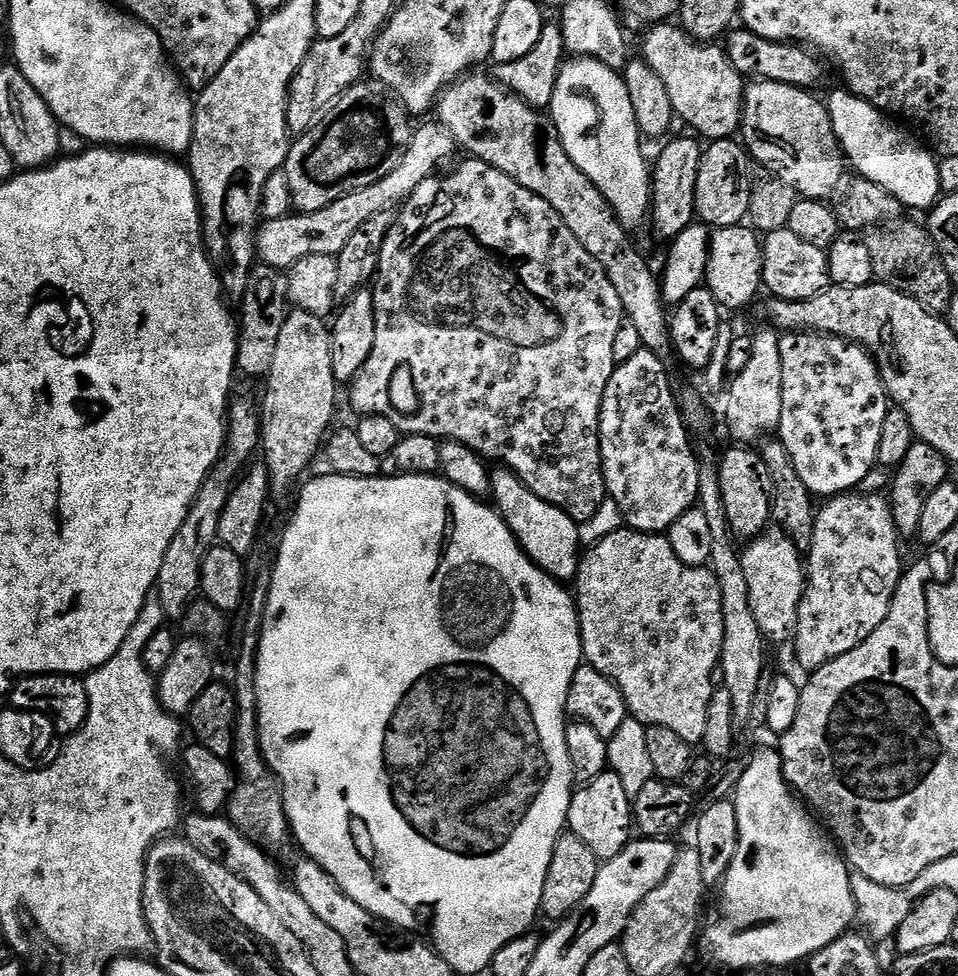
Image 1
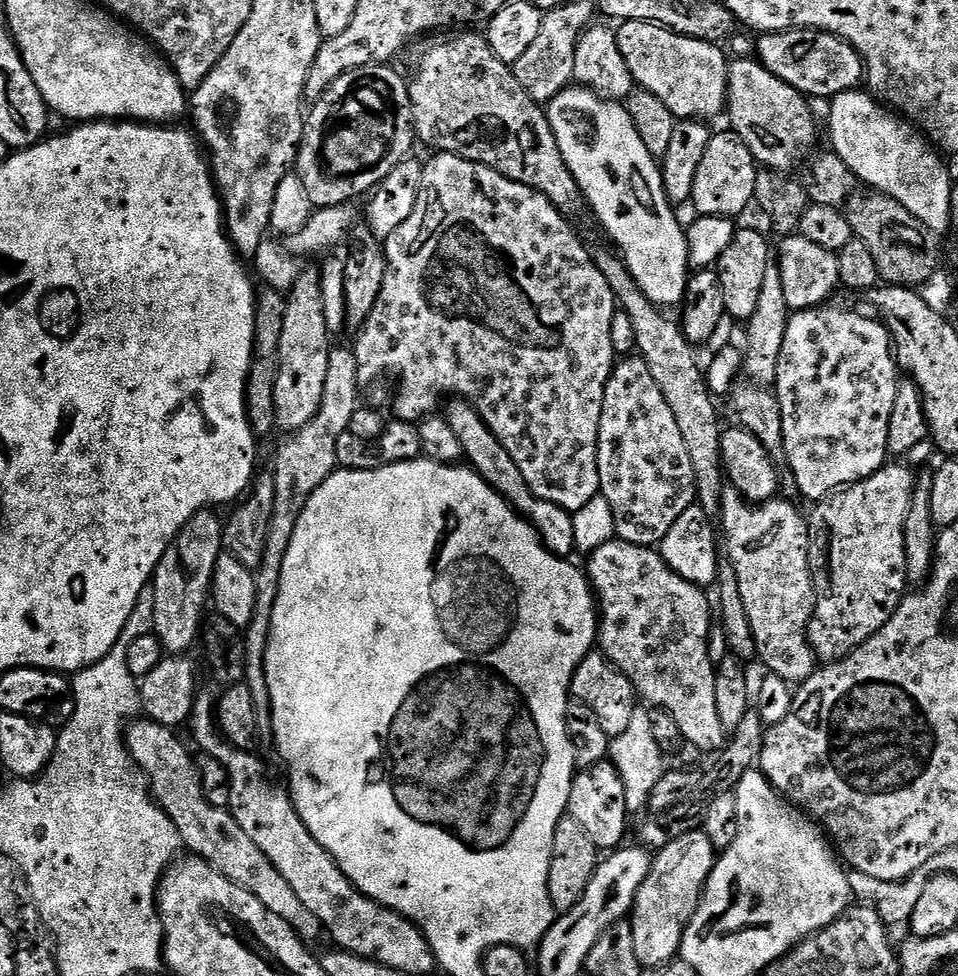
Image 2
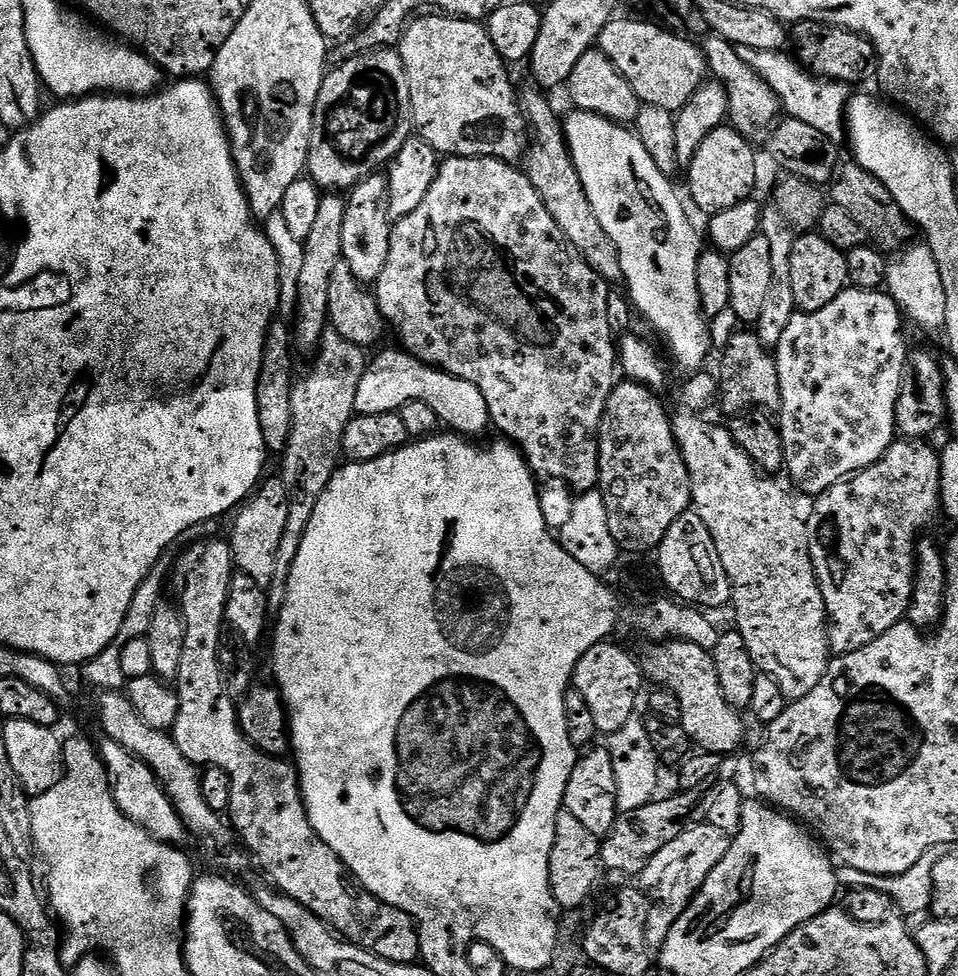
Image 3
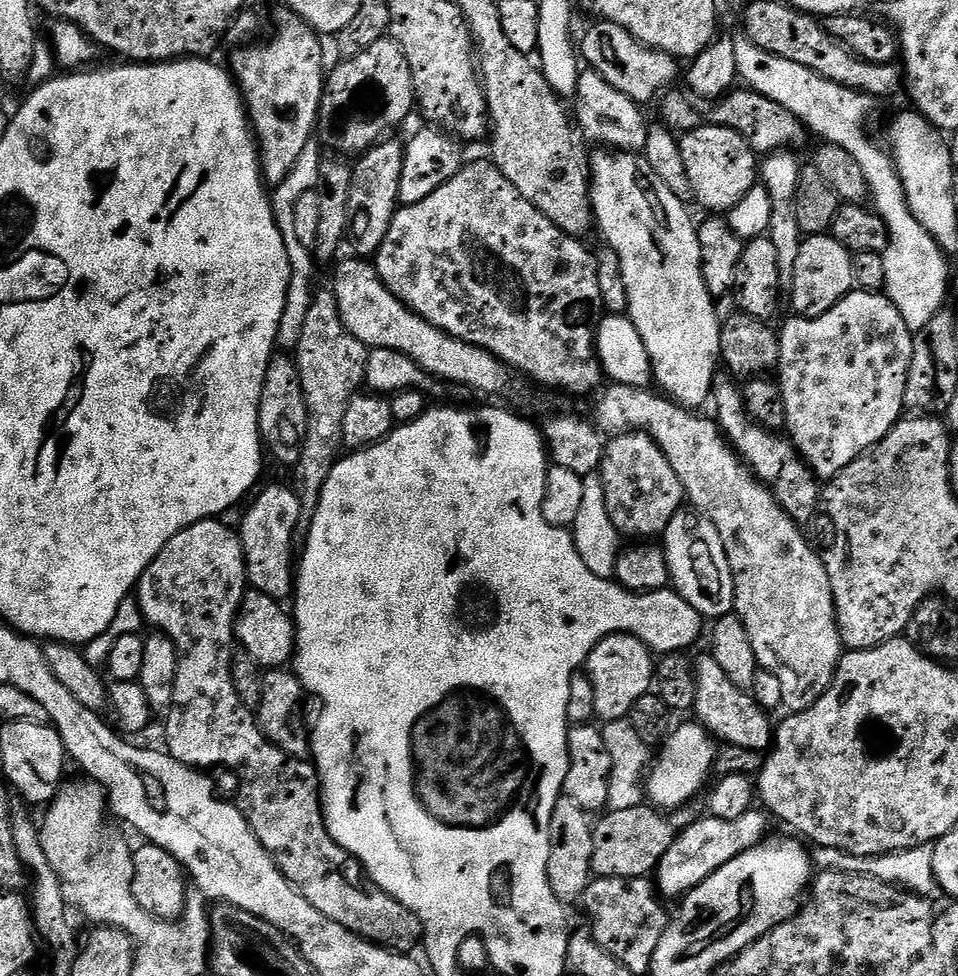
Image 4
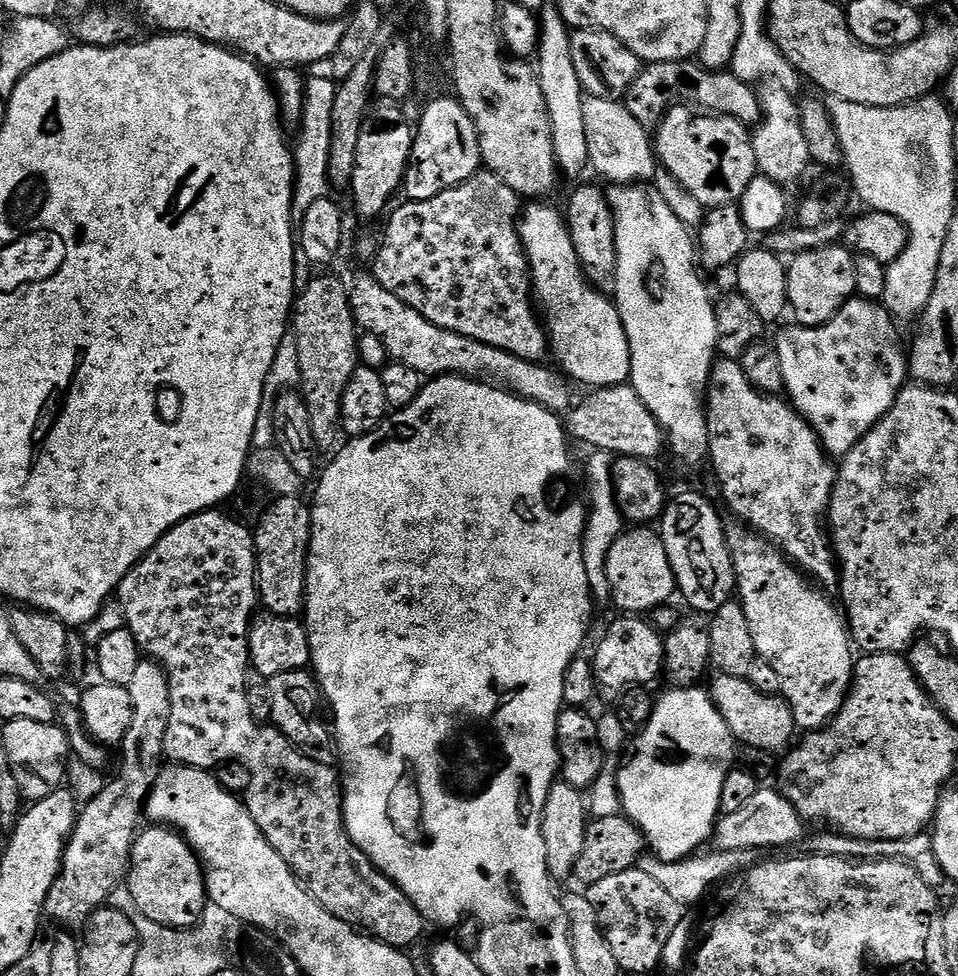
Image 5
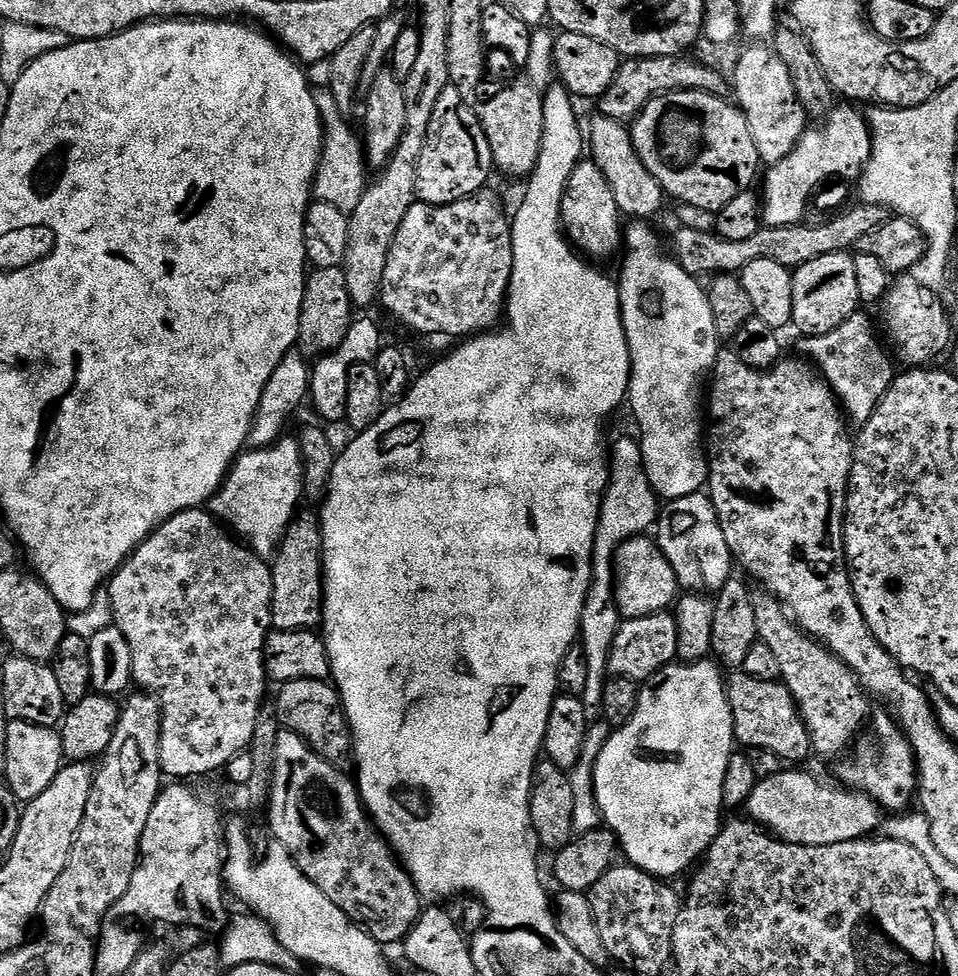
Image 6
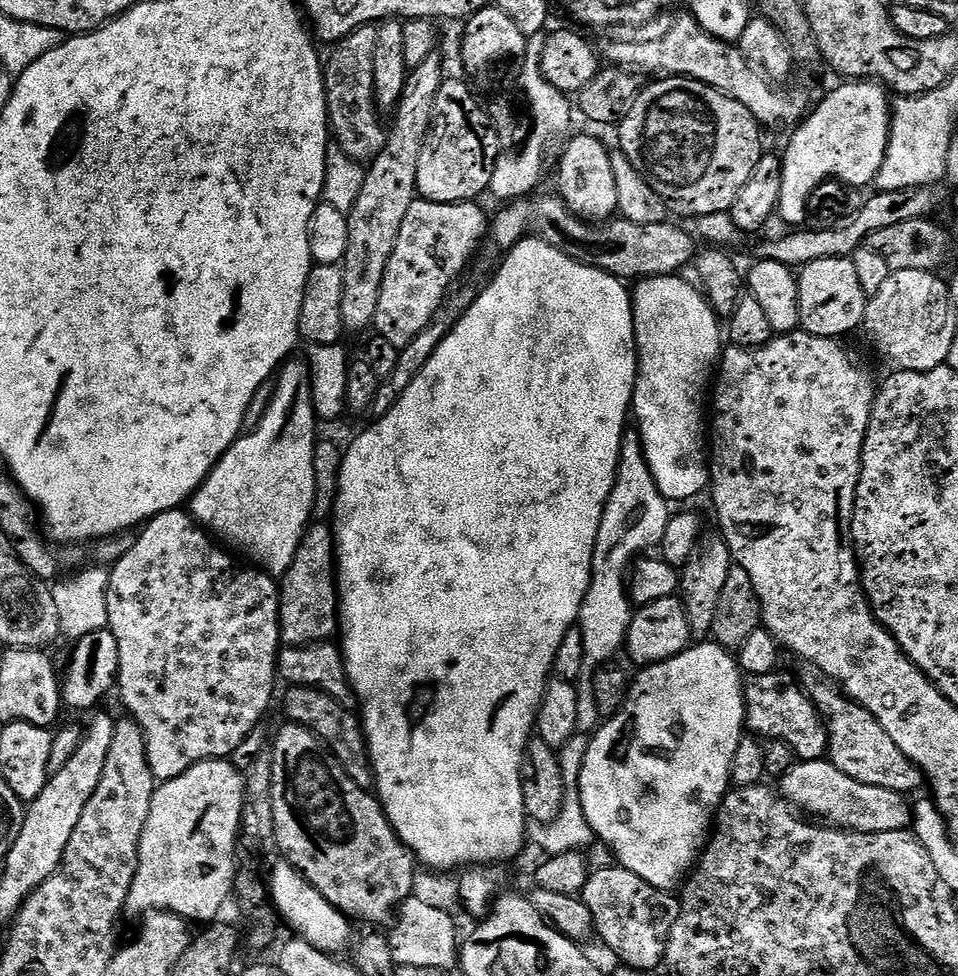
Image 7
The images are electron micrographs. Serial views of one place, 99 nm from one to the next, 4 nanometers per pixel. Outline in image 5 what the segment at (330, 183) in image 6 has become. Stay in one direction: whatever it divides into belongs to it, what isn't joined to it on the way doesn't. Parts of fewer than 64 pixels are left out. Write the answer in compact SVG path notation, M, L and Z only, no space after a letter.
M331 75L308 76L304 87L304 113L298 125L300 141L295 141L296 183L292 189L292 219L298 222L314 202L329 195L330 146L334 142L334 100L337 81Z

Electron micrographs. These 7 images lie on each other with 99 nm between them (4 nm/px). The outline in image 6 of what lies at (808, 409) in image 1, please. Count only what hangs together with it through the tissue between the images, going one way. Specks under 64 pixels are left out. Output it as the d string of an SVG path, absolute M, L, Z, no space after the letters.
M857 310L838 330L830 330L830 334L821 336L805 336L799 342L803 355L818 369L824 381L832 387L836 399L840 401L841 409L849 421L857 420L857 425L863 426L874 414L878 402L892 385L894 371L892 360L888 357L885 341L876 337L876 328L863 311Z

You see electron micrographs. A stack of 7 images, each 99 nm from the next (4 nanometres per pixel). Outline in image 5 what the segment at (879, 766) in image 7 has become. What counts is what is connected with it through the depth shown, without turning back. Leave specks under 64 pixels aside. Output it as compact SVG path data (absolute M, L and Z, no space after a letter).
M739 522L733 525L726 535L736 575L734 592L746 610L756 654L778 673L780 692L792 708L797 729L823 729L840 712L852 686L854 645L845 617L771 540Z

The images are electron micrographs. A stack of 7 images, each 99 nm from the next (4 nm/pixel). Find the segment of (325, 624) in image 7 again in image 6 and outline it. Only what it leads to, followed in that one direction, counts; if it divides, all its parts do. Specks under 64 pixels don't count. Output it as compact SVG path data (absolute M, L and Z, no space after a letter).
M301 511L280 540L280 547L271 561L272 628L282 630L316 630L324 618L324 543L320 518L315 511Z

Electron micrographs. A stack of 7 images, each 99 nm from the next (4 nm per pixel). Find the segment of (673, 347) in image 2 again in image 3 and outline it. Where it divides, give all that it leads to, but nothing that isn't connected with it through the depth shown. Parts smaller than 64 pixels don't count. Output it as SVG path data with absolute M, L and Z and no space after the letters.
M530 88L522 96L522 107L532 133L525 159L525 173L538 192L538 198L542 198L546 210L550 210L550 218L558 222L562 234L566 234L574 250L578 250L578 254L586 258L586 262L602 279L607 280L609 285L616 286L616 283L624 280L618 246L610 242L610 234L606 234L602 222L598 222L598 214L594 214L594 206L590 206L590 198L586 198L586 186L582 186L572 155L569 154L563 121L543 96L545 95L541 91L534 88Z

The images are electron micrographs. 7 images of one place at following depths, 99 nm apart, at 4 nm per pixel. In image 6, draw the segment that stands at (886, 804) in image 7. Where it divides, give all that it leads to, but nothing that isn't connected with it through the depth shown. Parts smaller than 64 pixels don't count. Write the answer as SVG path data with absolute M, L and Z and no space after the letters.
M781 770L774 778L757 780L754 794L746 805L747 819L760 825L778 840L802 846L834 846L851 840L871 837L881 827L882 809L876 801L845 788L839 783L827 784L808 772Z

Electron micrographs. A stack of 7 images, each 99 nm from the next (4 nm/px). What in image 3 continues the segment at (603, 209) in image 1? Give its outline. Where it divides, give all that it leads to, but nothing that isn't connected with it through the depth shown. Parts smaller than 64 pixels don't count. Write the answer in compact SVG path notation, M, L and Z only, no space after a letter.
M447 14L417 15L409 19L400 35L398 51L406 70L406 82L410 82L415 135L430 142L441 157L477 156L516 162L520 155L519 160L529 151L530 127L521 97L518 92L516 96L516 88L508 77L509 65L498 54L487 27L481 21L461 20Z

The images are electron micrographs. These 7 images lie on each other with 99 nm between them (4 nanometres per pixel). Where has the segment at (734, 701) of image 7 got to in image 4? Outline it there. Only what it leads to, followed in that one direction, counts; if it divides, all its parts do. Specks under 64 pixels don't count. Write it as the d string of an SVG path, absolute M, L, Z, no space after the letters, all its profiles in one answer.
M699 723L684 724L681 728L673 727L669 731L666 739L663 741L660 753L655 753L654 763L651 765L650 771L646 776L646 796L656 808L660 810L673 810L678 806L687 805L688 800L692 799L704 786L708 776L711 777L713 768L715 767L718 748L715 748L716 742L708 732L704 731Z

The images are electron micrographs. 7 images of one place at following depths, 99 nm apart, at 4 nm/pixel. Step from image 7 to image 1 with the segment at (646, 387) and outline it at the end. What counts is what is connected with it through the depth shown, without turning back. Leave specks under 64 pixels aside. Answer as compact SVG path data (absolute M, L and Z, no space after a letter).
M589 56L569 59L560 67L558 82L554 86L550 119L558 130L566 154L570 154L570 162L574 162L574 166L578 166L578 170L582 170L582 174L586 174L586 178L590 178L590 182L602 190L624 227L636 230L643 220L645 223L652 207L652 174L649 161L648 164L644 161L644 152L640 149L642 137L634 118L630 90L626 90L623 75L617 69L591 60Z

